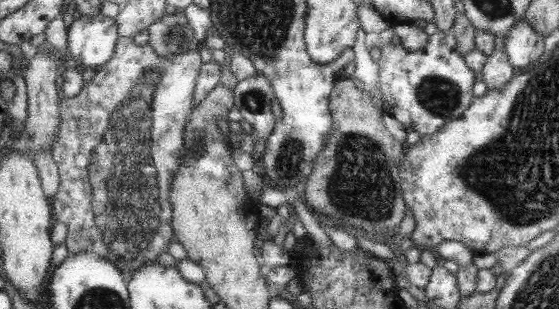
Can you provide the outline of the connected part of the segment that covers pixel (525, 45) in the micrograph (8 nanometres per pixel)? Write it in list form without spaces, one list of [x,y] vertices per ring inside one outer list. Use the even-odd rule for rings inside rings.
[[[524,20],[510,28],[503,42],[510,66],[524,68],[534,62],[542,54],[542,35]]]

